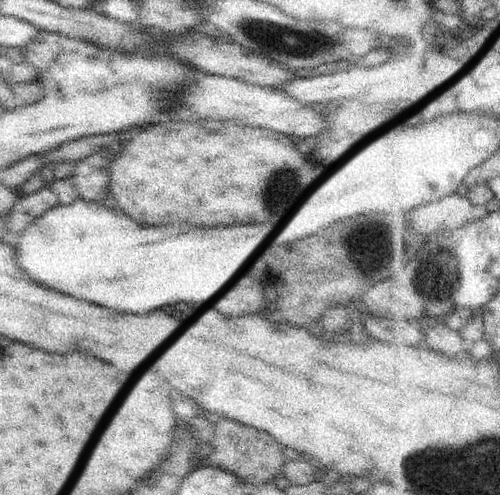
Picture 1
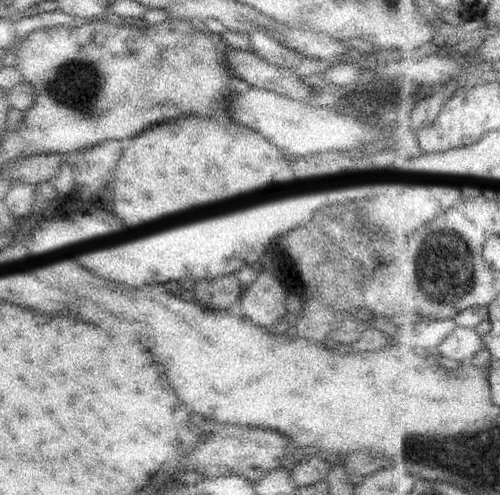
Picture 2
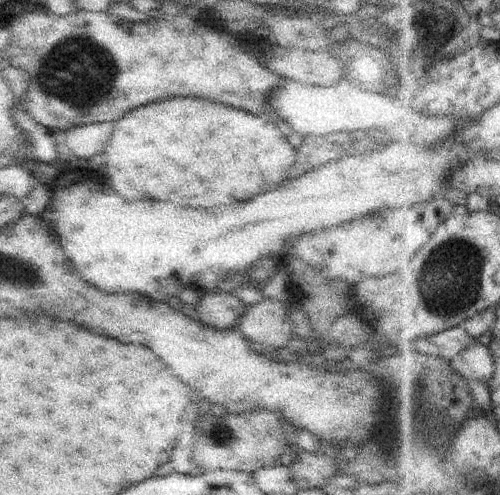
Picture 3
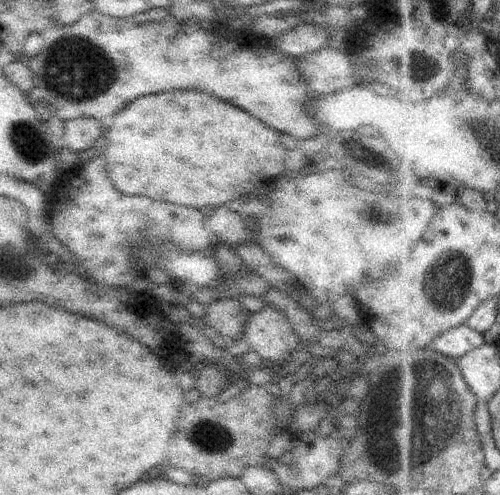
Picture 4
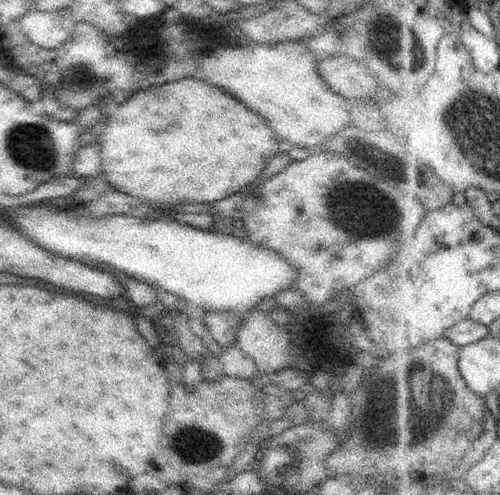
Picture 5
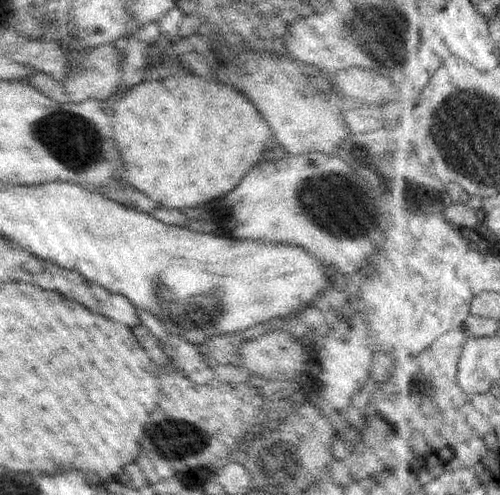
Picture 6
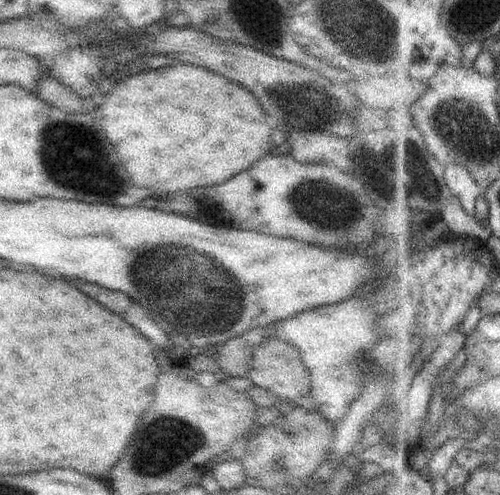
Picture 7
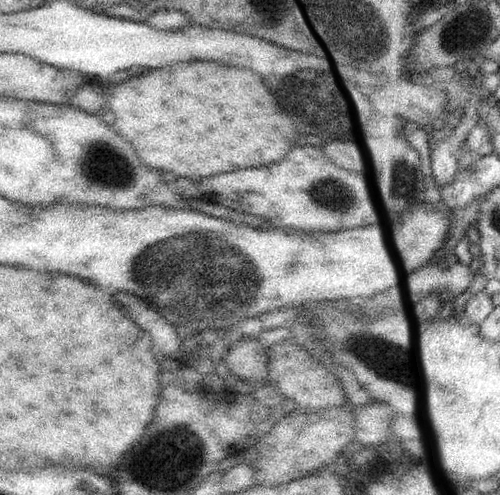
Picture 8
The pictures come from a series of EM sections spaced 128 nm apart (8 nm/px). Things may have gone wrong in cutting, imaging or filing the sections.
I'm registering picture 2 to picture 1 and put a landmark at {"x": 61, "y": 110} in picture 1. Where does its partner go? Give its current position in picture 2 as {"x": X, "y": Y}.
{"x": 61, "y": 117}

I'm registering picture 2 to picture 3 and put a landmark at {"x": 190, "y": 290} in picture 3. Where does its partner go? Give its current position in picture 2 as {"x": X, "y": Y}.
{"x": 197, "y": 275}

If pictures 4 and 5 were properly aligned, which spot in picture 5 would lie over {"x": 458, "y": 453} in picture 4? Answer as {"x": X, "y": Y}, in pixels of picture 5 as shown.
{"x": 457, "y": 439}

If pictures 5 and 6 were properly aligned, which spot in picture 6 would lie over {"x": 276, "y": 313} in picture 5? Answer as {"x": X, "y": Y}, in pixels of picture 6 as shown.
{"x": 282, "y": 320}

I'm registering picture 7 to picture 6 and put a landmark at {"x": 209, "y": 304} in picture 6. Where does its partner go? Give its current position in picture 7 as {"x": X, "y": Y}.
{"x": 218, "y": 299}

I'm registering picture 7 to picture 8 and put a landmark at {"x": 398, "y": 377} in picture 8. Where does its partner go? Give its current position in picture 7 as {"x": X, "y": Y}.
{"x": 375, "y": 384}

